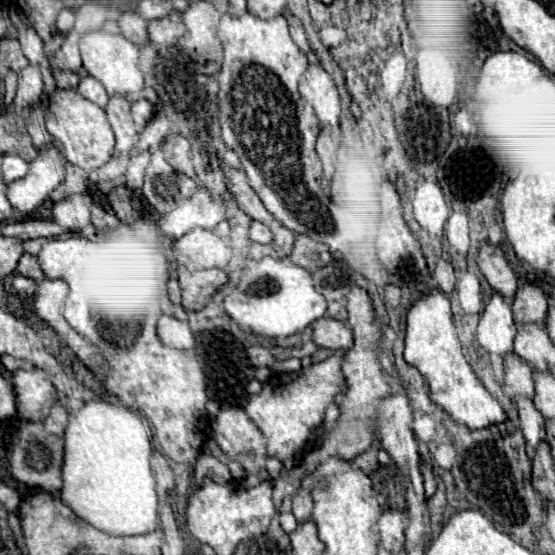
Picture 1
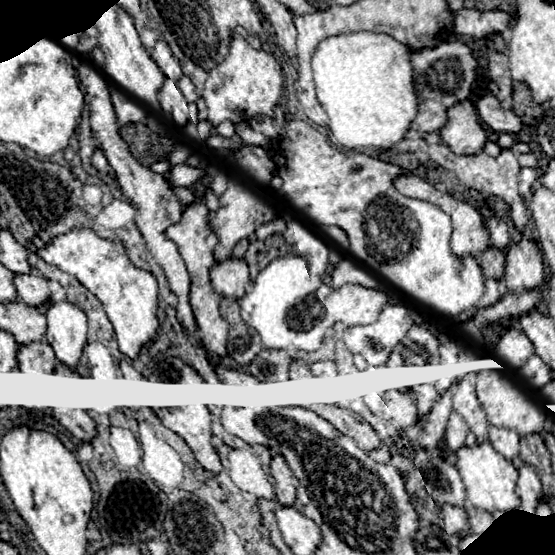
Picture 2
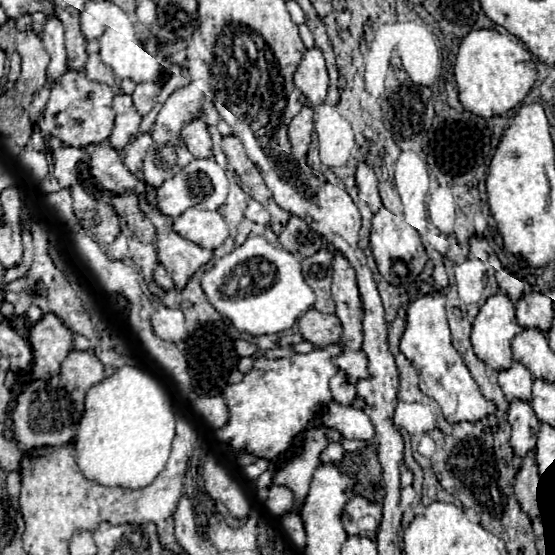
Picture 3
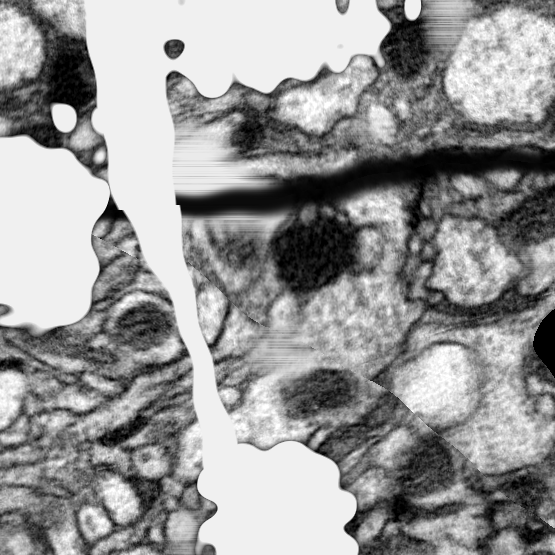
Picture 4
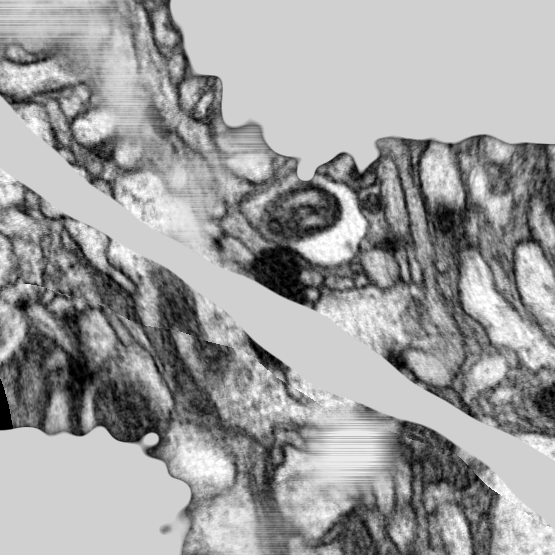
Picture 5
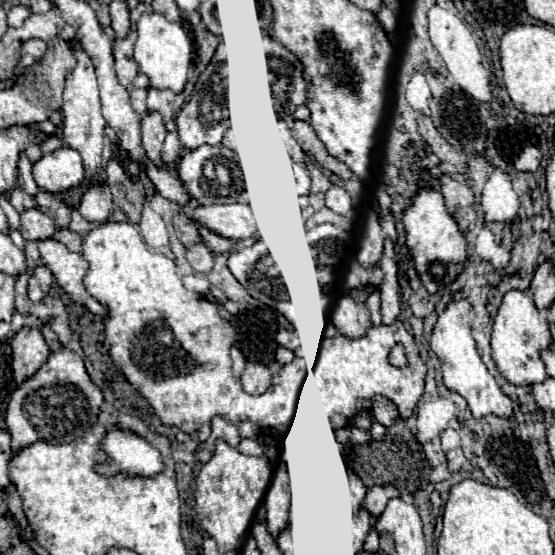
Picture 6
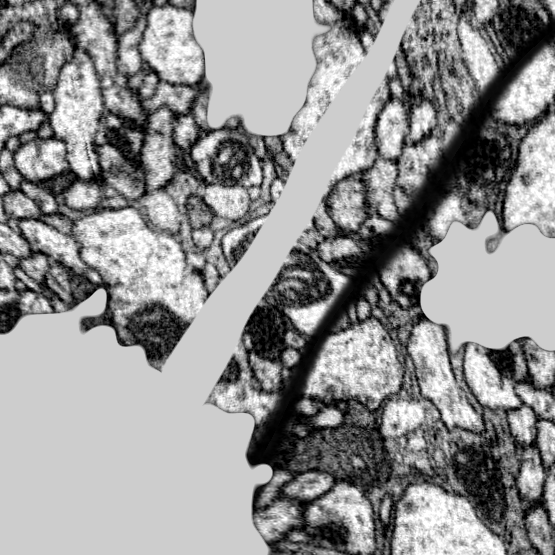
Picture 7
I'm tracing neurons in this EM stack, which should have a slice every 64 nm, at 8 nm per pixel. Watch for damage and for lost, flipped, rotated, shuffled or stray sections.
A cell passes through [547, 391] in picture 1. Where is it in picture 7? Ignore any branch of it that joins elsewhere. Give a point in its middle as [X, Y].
[551, 443]

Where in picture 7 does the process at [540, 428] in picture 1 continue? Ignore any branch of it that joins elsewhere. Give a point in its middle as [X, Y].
[530, 481]

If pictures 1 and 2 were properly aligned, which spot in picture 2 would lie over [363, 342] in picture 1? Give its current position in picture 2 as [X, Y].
[199, 281]

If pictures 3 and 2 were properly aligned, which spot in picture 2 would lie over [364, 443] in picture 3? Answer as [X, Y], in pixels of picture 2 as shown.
[161, 164]

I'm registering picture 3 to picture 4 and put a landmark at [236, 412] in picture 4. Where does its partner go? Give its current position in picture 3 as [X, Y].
[98, 256]

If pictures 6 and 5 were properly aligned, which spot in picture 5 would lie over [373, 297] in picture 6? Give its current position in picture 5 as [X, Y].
[400, 251]

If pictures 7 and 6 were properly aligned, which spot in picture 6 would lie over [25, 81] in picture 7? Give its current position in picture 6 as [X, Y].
[33, 100]

